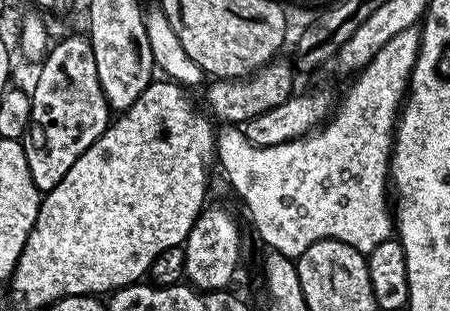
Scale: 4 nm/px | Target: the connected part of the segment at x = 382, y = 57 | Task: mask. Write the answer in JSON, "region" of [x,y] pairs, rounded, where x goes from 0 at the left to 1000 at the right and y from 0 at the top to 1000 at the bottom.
{"region":[[[913,93],[889,103],[873,116],[858,141],[827,183],[820,206],[804,225],[793,228],[787,267],[769,289],[769,305],[749,331],[747,350],[724,379],[720,399],[678,431],[667,444],[653,444],[644,457],[613,463],[611,469],[573,473],[562,469],[540,431],[540,408],[529,399],[493,399],[482,408],[476,434],[476,476],[480,486],[480,521],[502,556],[502,572],[511,582],[511,598],[524,621],[538,633],[538,650],[547,659],[547,675],[556,685],[556,701],[564,711],[564,740],[582,762],[582,778],[611,817],[627,817],[636,830],[660,836],[669,817],[684,810],[693,785],[711,772],[756,772],[782,797],[798,804],[807,823],[822,820],[840,785],[862,775],[871,765],[871,743],[878,736],[880,714],[871,698],[871,662],[858,653],[858,611],[862,624],[862,588],[867,582],[867,489],[876,479],[876,424],[884,402],[884,370],[893,350],[893,334],[907,286],[911,235],[924,206],[929,177],[929,148],[938,135],[938,113],[927,93]]]}

